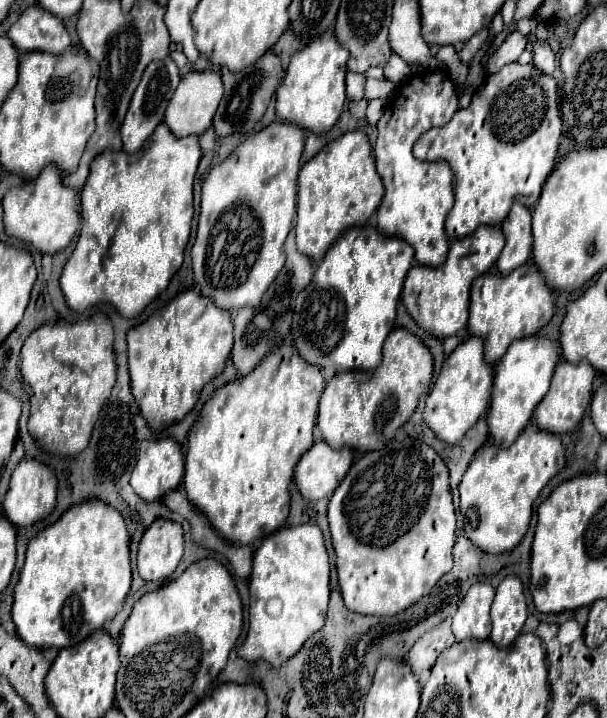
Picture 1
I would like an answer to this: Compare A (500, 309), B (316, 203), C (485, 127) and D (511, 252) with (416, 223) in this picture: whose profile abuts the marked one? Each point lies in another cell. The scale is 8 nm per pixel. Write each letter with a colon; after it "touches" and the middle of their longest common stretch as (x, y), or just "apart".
A: apart
B: touches (378, 174)
C: touches (447, 164)
D: apart

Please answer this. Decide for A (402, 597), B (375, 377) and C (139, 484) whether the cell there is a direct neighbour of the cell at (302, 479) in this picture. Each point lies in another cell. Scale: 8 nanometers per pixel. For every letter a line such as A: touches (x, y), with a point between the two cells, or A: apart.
A: touches (343, 479)
B: touches (335, 447)
C: apart

